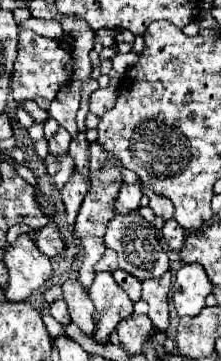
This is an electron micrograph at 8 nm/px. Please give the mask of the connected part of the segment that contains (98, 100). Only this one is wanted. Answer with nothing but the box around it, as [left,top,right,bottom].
[89,86,117,116]

